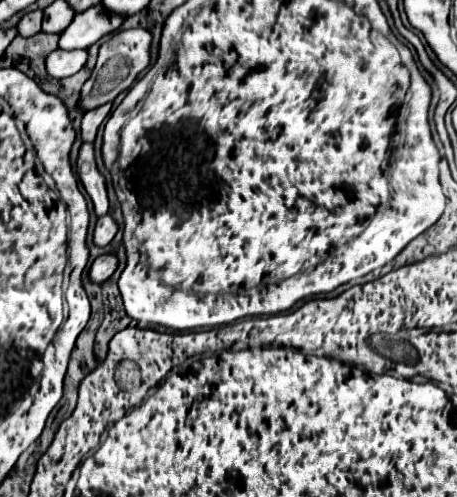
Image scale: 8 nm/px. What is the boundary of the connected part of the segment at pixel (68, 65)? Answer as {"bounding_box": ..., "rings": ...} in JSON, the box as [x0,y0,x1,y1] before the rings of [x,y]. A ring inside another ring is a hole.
{"bounding_box":[46,49,88,79],"rings":[[[56,49],[46,57],[46,71],[54,79],[64,79],[78,73],[86,65],[86,59],[88,55],[84,49],[76,49],[76,51]]]}

